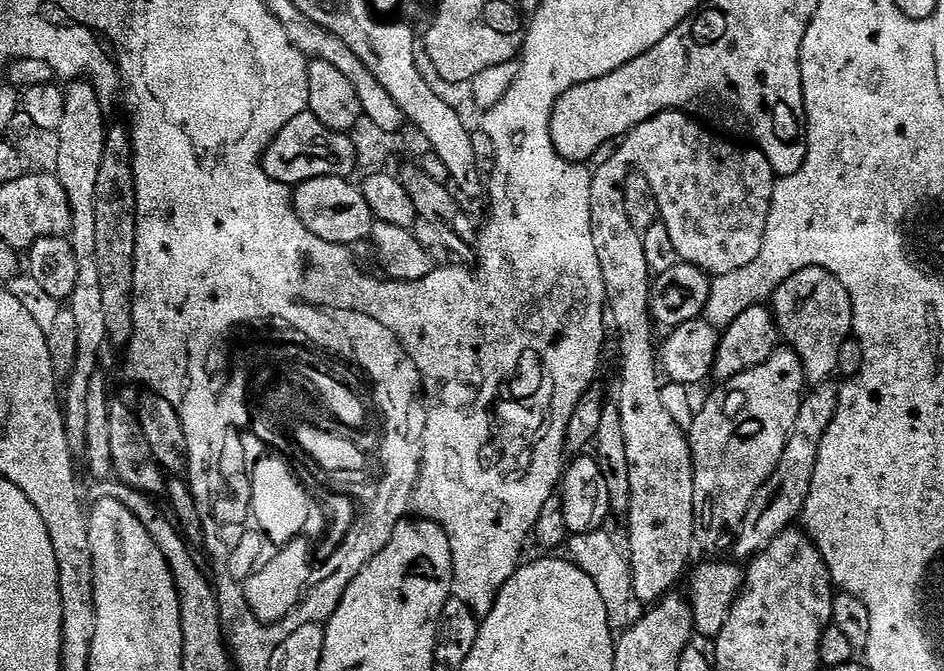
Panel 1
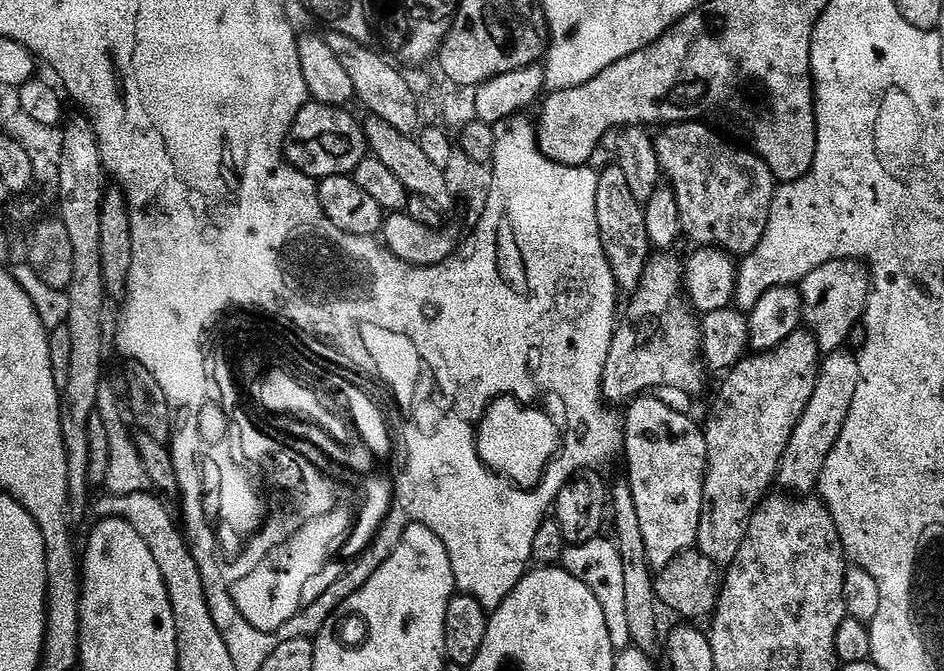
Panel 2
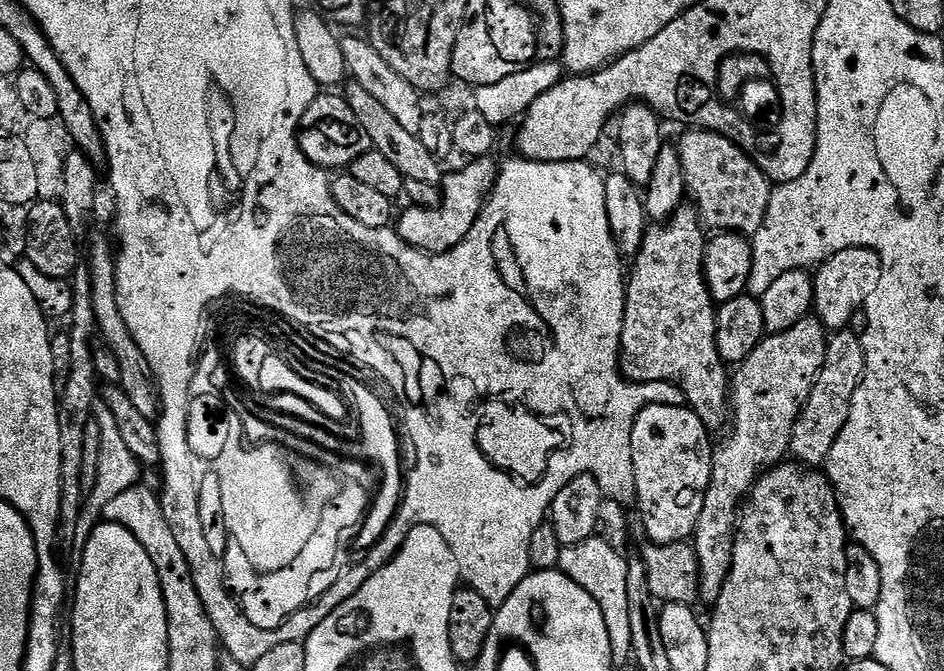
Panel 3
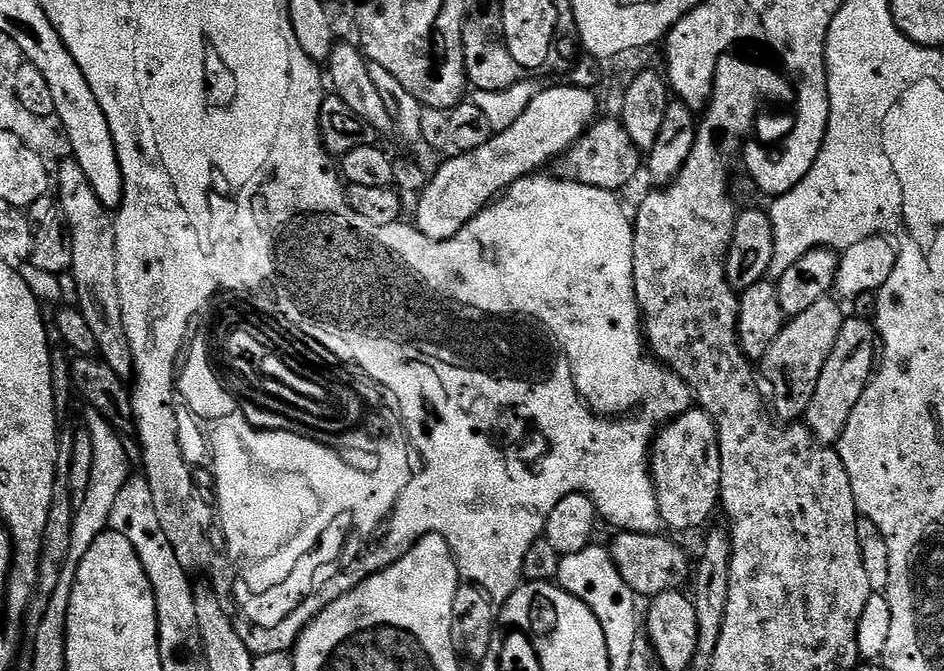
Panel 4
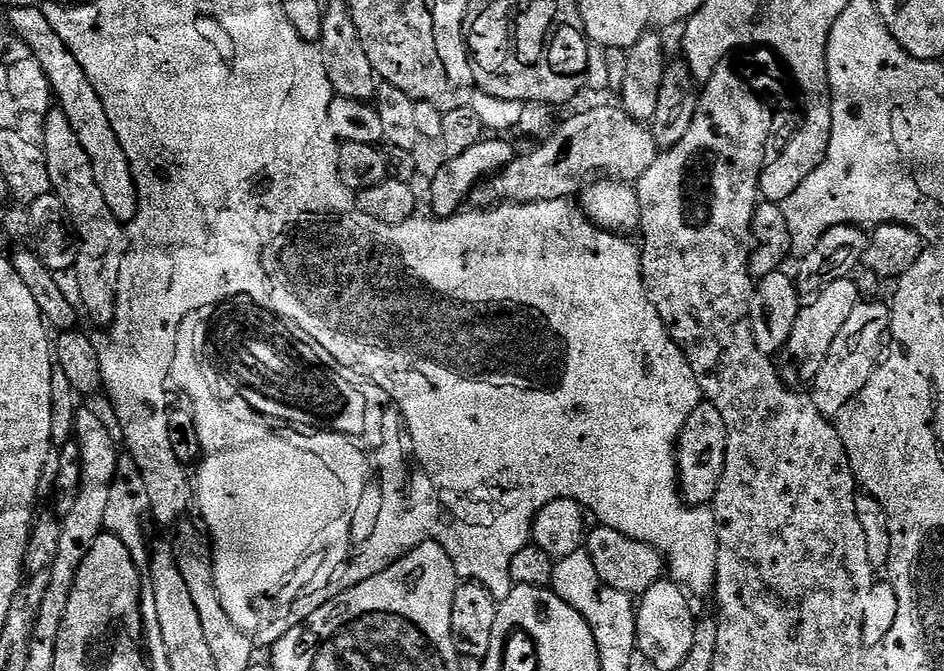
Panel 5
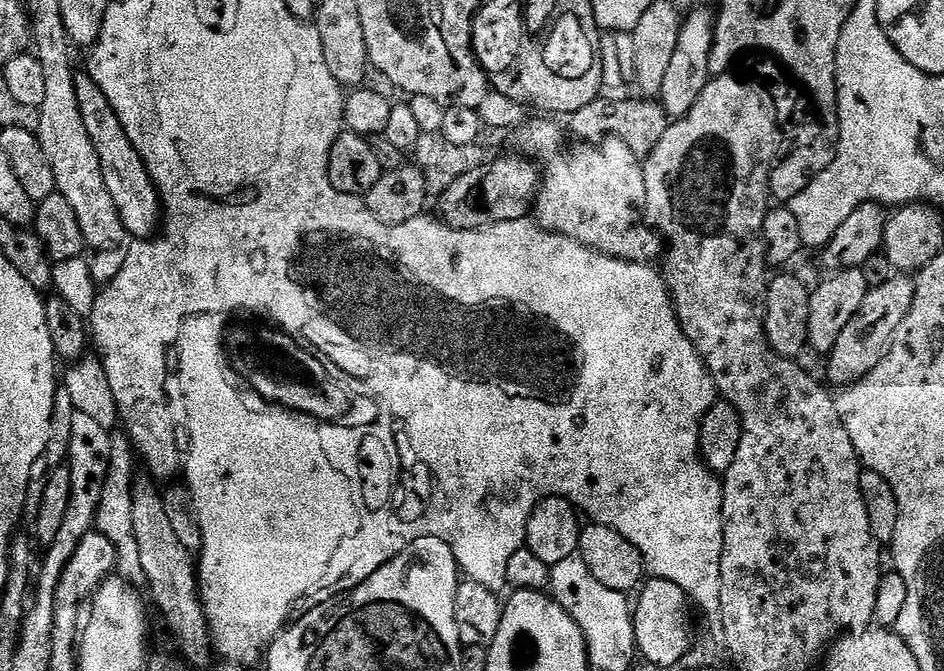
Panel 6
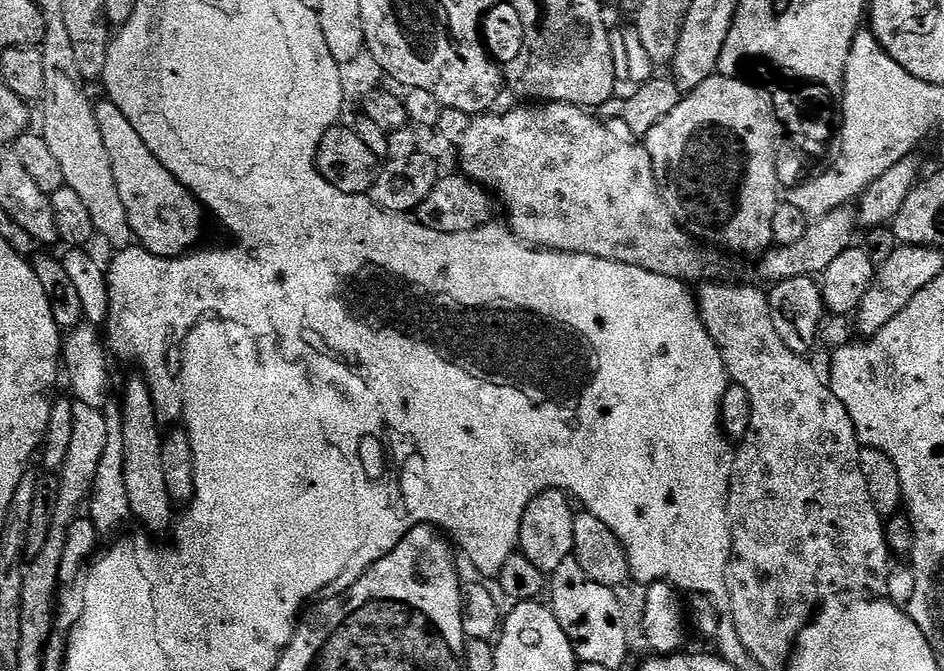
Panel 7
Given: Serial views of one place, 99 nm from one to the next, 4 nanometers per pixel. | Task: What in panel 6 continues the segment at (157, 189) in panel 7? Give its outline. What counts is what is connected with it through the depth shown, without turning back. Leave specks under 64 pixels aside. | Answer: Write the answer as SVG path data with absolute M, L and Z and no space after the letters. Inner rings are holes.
M87 74L77 75L76 93L78 110L82 110L82 122L86 122L90 142L94 142L94 150L98 150L98 162L102 162L106 190L110 190L110 198L114 198L114 206L118 206L118 214L126 230L134 238L155 237L162 224L160 195L156 193L156 184L150 178L138 150L134 150L130 138L126 138L126 130L122 130L122 122L118 122L114 106L106 102L106 94L98 90L98 82Z

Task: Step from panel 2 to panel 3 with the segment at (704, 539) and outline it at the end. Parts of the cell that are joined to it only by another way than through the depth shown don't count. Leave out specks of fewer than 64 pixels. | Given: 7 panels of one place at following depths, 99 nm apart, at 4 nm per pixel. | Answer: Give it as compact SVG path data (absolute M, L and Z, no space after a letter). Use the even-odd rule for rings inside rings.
M810 314L802 322L798 322L798 326L790 326L790 330L765 335L760 345L738 365L731 377L728 437L721 444L719 441L715 445L712 454L710 486L706 490L706 502L702 502L702 514L698 514L694 533L694 547L700 571L699 603L715 606L722 594L722 586L726 586L726 578L734 562L734 542L740 523L742 505L756 481L769 468L776 467L789 455L792 446L792 431L802 410L808 405L810 394L818 382L818 374L826 362L829 339L829 333L824 325L816 319L815 315Z

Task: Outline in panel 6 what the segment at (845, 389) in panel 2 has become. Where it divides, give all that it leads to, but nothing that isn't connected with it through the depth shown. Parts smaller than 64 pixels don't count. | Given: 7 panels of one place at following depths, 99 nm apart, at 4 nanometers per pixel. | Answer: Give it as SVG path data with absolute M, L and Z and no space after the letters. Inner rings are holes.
M892 274L889 280L880 285L869 287L862 306L858 306L858 314L846 322L846 330L838 334L838 342L834 342L834 350L827 353L829 385L847 386L857 384L883 358L892 336L902 326L902 318L912 309L916 286L913 277L908 274Z

